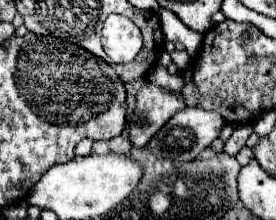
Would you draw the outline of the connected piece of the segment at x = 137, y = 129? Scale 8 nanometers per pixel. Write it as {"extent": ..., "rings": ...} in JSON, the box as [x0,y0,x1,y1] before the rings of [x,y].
{"extent":[129,83,183,147],"rings":[[[145,83],[137,93],[137,109],[129,123],[131,143],[135,147],[145,147],[149,139],[183,107],[183,95],[173,95],[171,91]]]}

